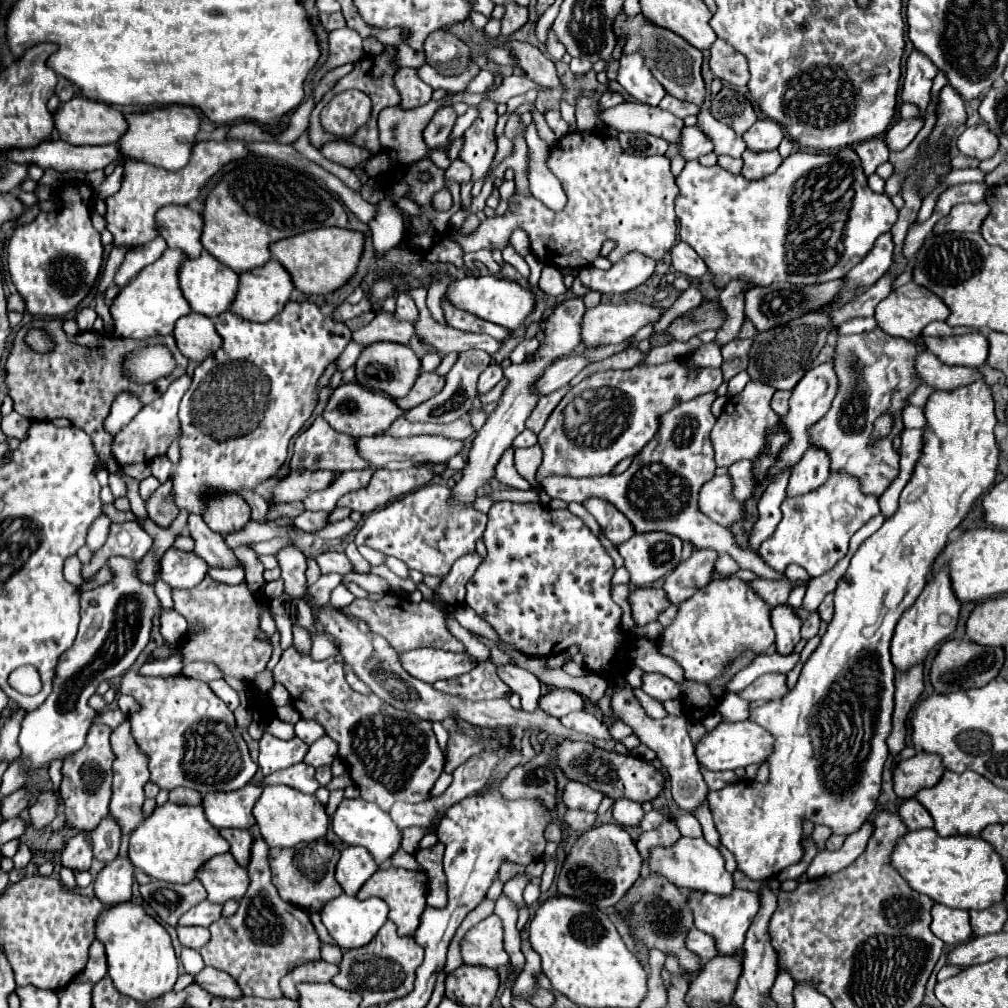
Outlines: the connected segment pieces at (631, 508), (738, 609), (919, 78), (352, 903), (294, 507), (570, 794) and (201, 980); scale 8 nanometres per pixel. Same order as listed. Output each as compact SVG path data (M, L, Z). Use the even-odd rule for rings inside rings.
M706 393L704 397L696 397L694 401L686 401L676 405L672 413L662 417L662 425L654 437L632 461L632 465L620 475L600 475L600 477L562 477L552 475L540 481L542 489L556 499L566 503L584 503L592 497L604 499L612 503L622 515L628 517L636 533L648 531L664 531L680 537L682 541L692 543L694 547L710 547L718 549L718 553L730 555L740 569L752 569L761 578L782 579L784 575L776 573L764 565L758 553L744 549L736 543L736 537L730 529L718 525L710 517L706 517L698 509L698 493L706 481L714 477L716 461L714 449L710 441L710 431L716 423L710 413L710 405L716 399L714 393Z
M738 577L712 581L706 589L700 589L694 597L680 605L674 623L662 633L658 649L682 665L686 679L706 683L718 677L724 665L742 653L742 649L754 649L754 653L760 655L774 643L770 611L772 607L752 589L748 581Z
M918 51L910 53L900 97L904 103L916 105L922 115L926 113L930 105L930 89L932 89L932 79L936 77L936 73L938 69L934 69L934 63L928 57L922 57L922 53Z
M340 895L340 897L336 897L336 899L322 905L320 917L322 917L322 923L326 925L330 937L342 949L356 949L356 947L362 947L362 945L370 943L370 939L378 933L378 929L388 921L388 905L378 897L358 901L356 897Z
M286 501L286 503L271 506L268 519L275 520L282 515L287 515L291 519L294 519L300 515L304 509L303 501Z
M570 781L564 789L564 803L568 809L596 811L604 799L602 791L596 791L580 781Z
M204 967L200 973L196 973L194 983L216 997L228 997L228 999L242 997L236 981L230 979L230 975L218 971L218 969L212 969L212 967Z

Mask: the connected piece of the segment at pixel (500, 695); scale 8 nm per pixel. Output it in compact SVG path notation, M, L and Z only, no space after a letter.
M484 661L466 673L450 681L436 681L434 689L446 695L462 697L464 701L486 701L486 699L504 699L510 693L510 687L496 675L496 665Z

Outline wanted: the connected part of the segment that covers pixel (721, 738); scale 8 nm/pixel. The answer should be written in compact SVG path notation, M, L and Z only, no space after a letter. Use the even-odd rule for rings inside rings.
M752 721L720 723L712 729L696 747L698 761L710 771L736 771L738 767L748 767L754 763L766 763L774 751L774 737L764 727Z

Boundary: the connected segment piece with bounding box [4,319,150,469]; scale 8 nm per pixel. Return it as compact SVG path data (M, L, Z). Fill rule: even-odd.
M32 319L32 323L20 327L20 331L16 333L14 337L14 345L12 345L12 351L6 359L6 379L4 379L4 385L8 387L8 395L12 397L14 401L14 411L20 413L22 417L30 419L30 421L44 421L44 419L58 419L58 417L66 417L72 421L72 425L80 427L82 431L86 431L94 443L94 449L100 457L100 463L96 469L102 467L102 461L106 457L110 457L110 445L112 445L112 435L106 431L104 427L104 421L110 413L110 403L114 399L116 393L124 391L130 387L128 381L124 381L124 357L128 353L132 353L132 349L138 349L142 345L150 345L148 341L146 343L140 343L140 341L124 341L124 339L118 339L118 337L106 337L106 335L98 335L94 331L84 331L84 333L78 333L76 337L66 337L64 331L62 331L62 321L60 319ZM28 327L48 327L48 331L56 333L54 341L56 341L56 349L48 355L38 355L34 353L26 343L24 343L24 335L28 331Z

